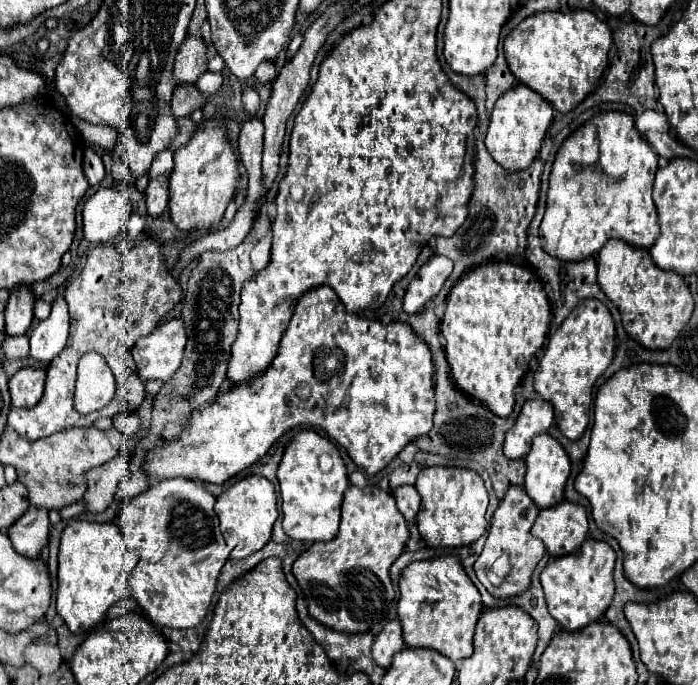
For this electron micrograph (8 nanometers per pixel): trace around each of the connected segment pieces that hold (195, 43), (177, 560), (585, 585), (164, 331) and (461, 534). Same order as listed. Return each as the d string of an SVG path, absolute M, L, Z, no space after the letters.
M187 37L177 51L173 79L177 85L191 85L207 71L209 51L201 37Z
M173 477L169 481L153 483L147 491L131 499L123 505L119 515L119 527L135 547L139 555L139 563L129 575L129 591L131 597L143 607L149 619L159 627L173 627L173 629L191 629L199 625L213 601L217 575L223 563L229 557L229 549L225 547L225 539L219 531L219 519L213 511L215 497L203 489L201 483L195 483L185 477Z
M587 539L577 551L569 555L551 557L539 575L551 617L567 631L577 631L593 621L599 621L615 595L613 565L615 551L605 541L595 539Z
M171 319L159 325L151 335L137 341L135 363L141 381L169 381L179 369L187 343L183 319Z
M427 467L417 477L415 489L421 495L417 529L429 547L465 547L475 543L485 533L487 489L483 485L483 479L475 471L459 467Z

